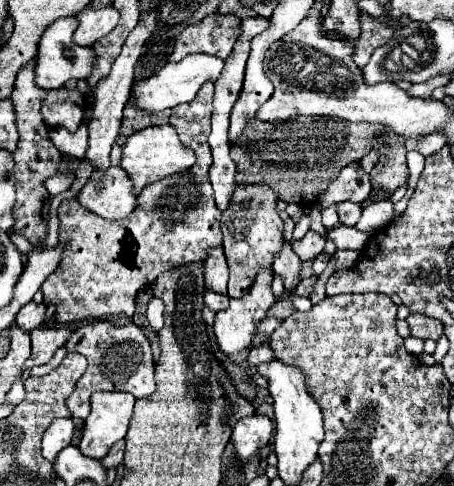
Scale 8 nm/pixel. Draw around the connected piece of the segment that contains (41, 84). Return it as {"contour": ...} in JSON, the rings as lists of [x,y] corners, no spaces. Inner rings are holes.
{"contour":[[[59,17],[53,21],[43,33],[35,57],[35,85],[39,89],[57,89],[63,87],[69,79],[87,79],[91,75],[91,67],[95,61],[95,53],[91,47],[79,47],[73,43],[73,33],[77,29],[77,17]]]}

